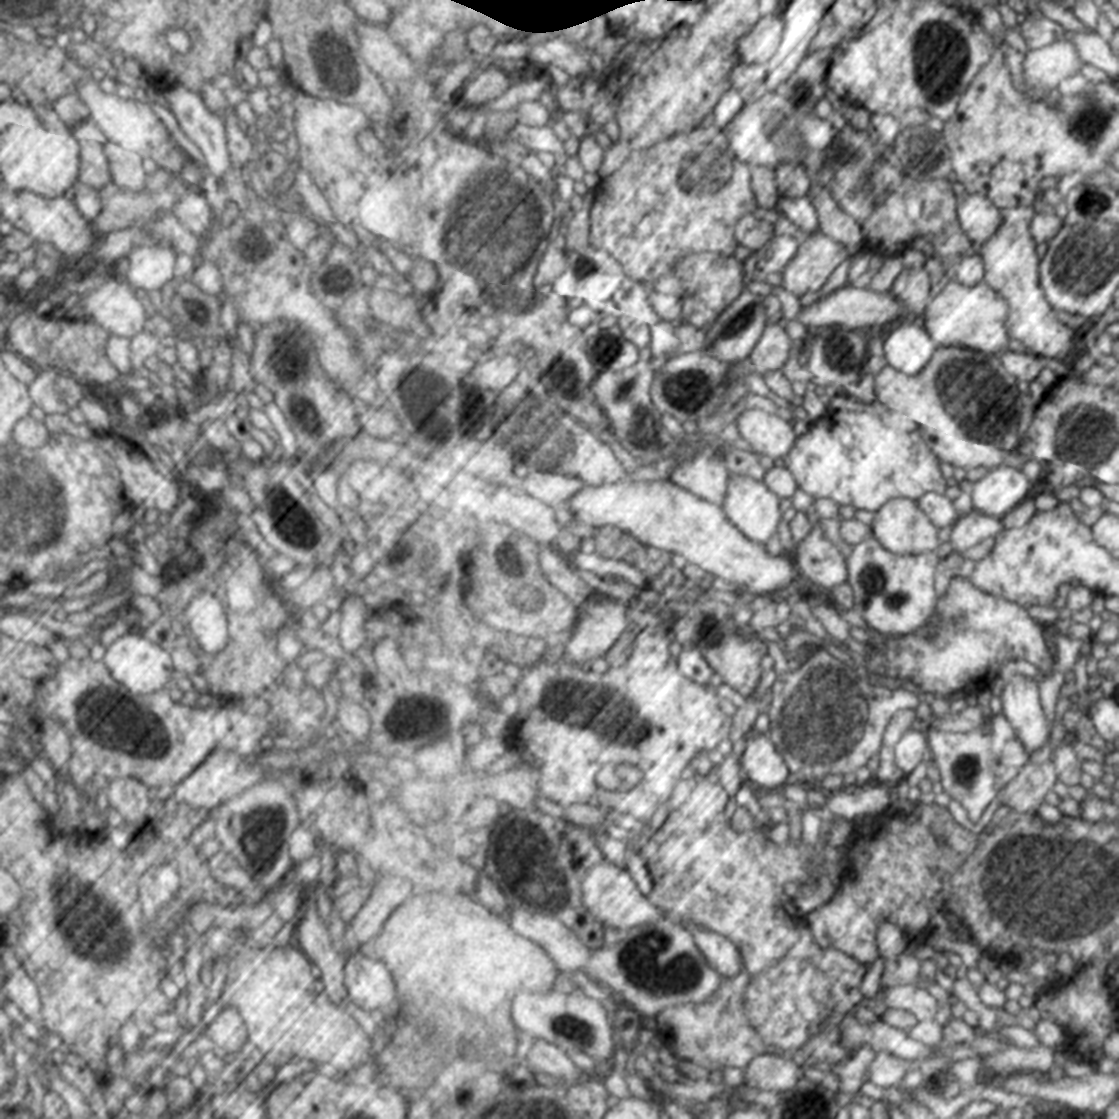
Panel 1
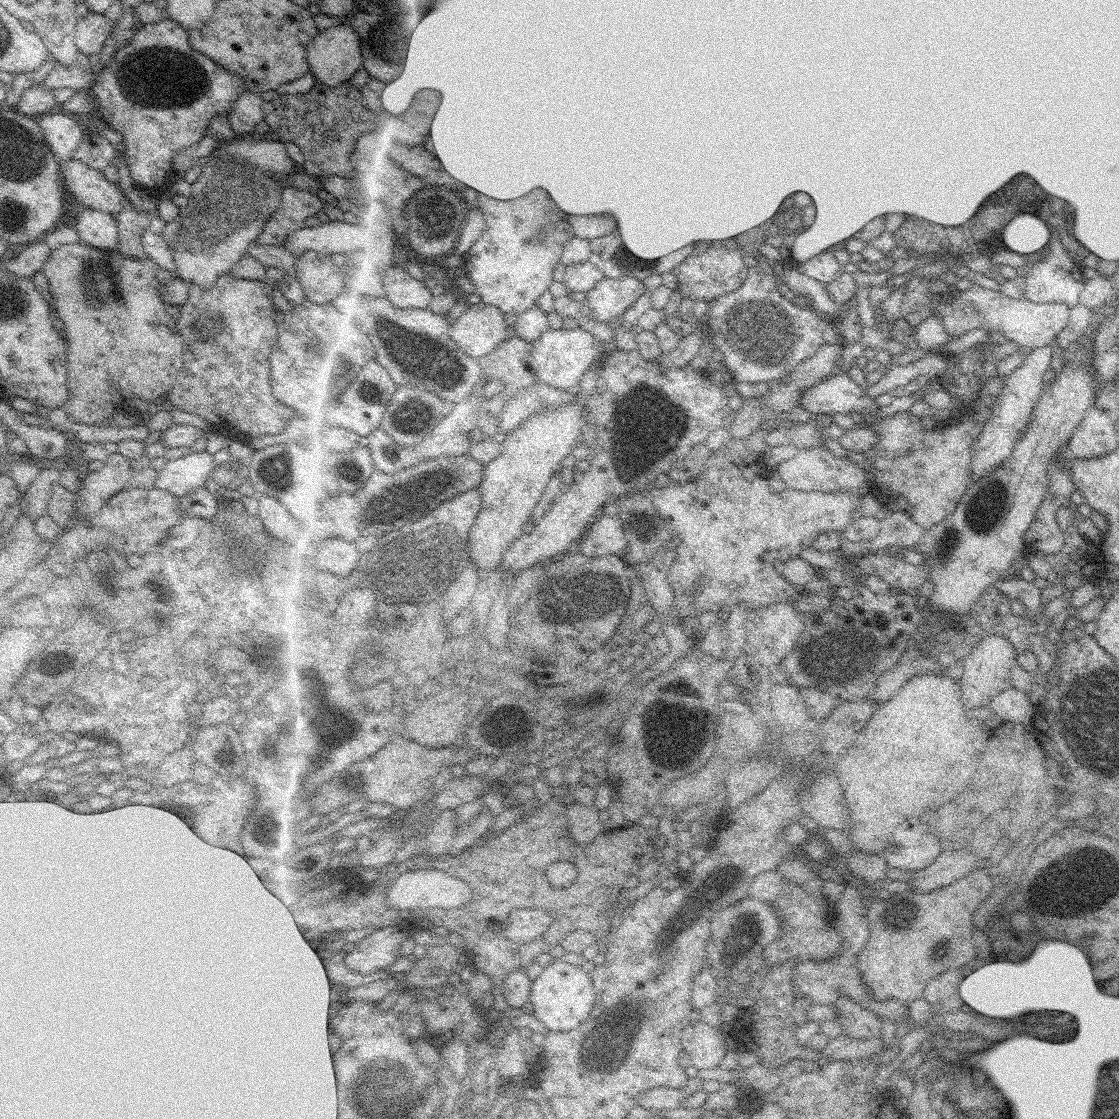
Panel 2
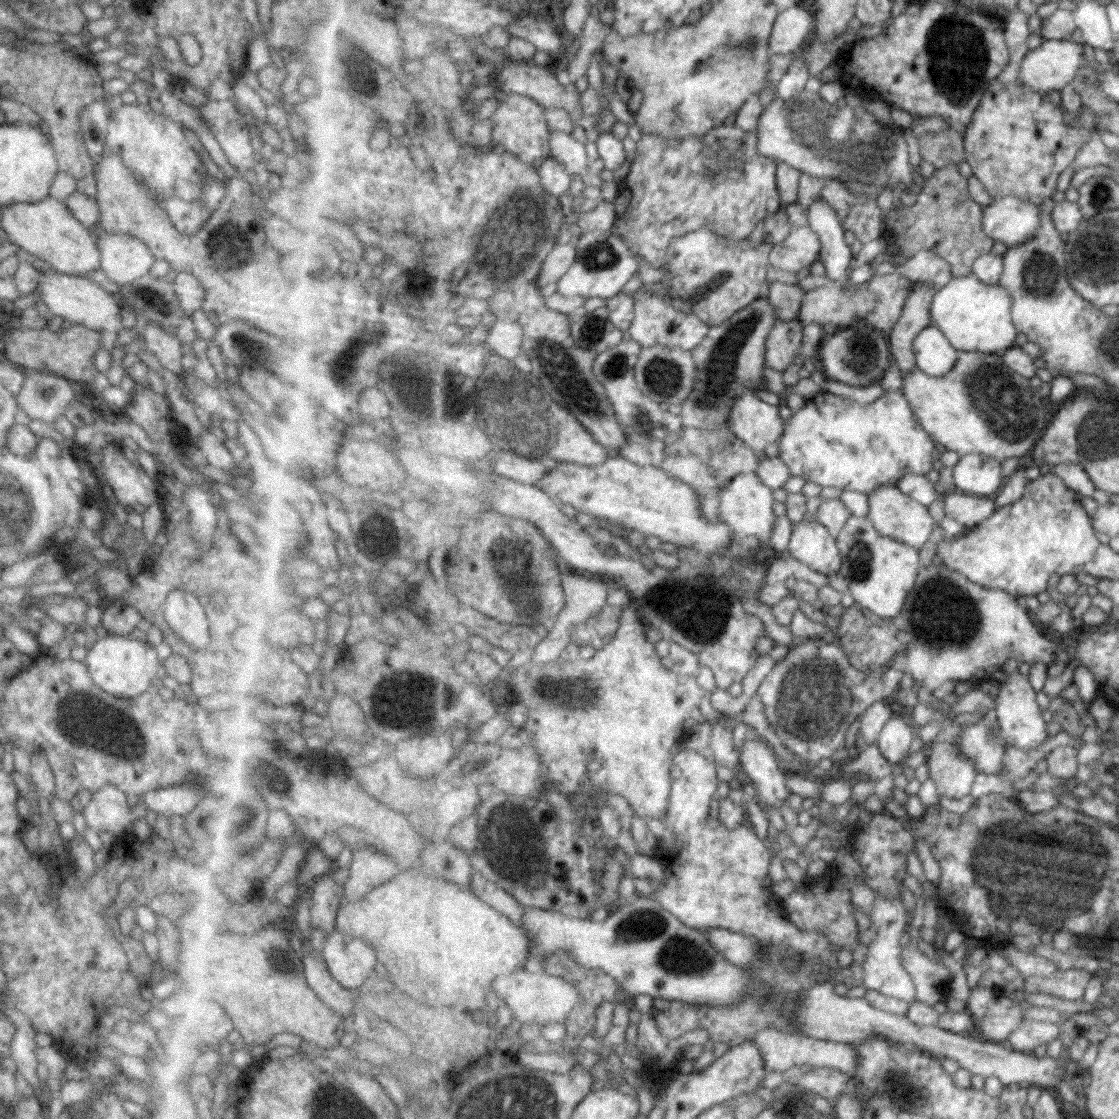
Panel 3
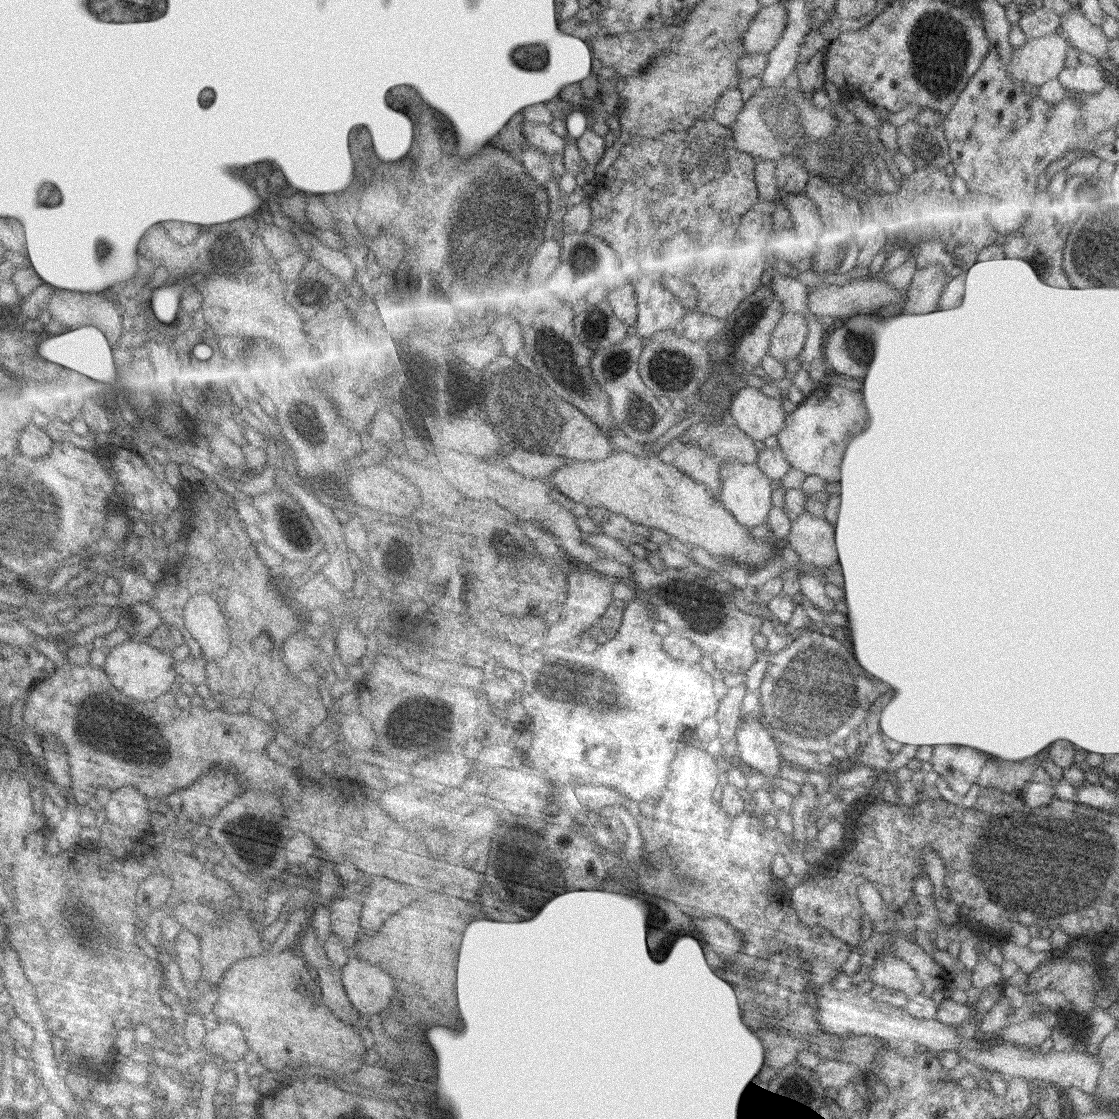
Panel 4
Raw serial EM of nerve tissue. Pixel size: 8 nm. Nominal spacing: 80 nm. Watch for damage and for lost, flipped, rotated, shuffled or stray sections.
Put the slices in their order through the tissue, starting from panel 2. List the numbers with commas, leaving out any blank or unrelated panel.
2, 3, 4, 1

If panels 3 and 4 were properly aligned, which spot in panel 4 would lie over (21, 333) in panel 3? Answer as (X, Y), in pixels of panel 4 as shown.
(18, 340)

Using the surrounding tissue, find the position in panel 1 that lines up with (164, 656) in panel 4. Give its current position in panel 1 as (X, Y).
(163, 648)

